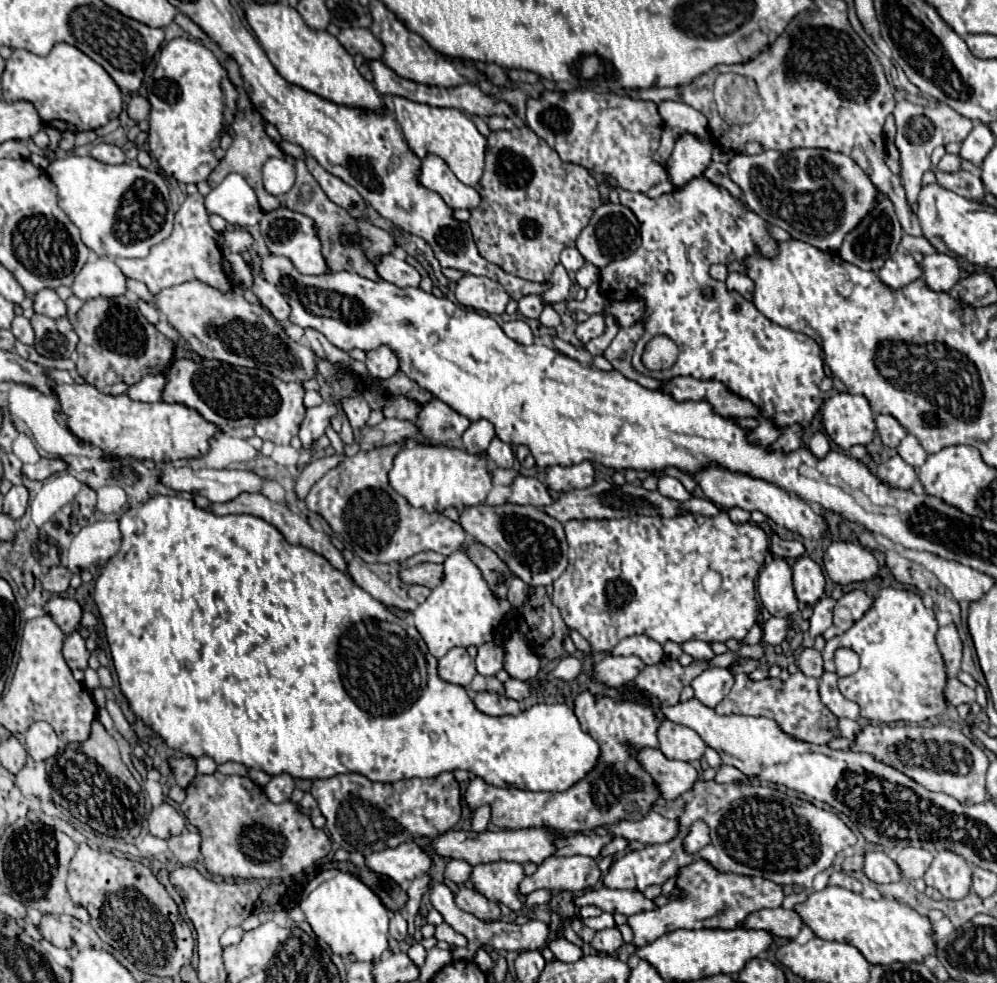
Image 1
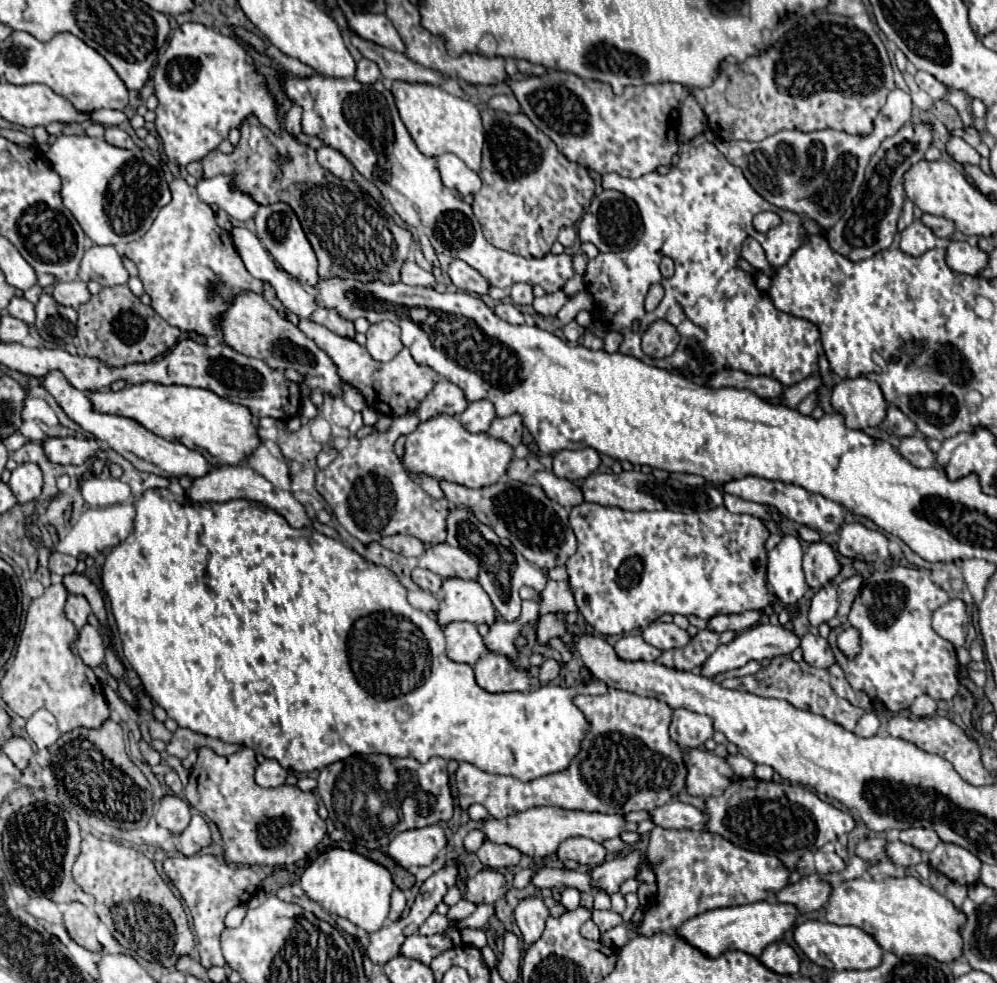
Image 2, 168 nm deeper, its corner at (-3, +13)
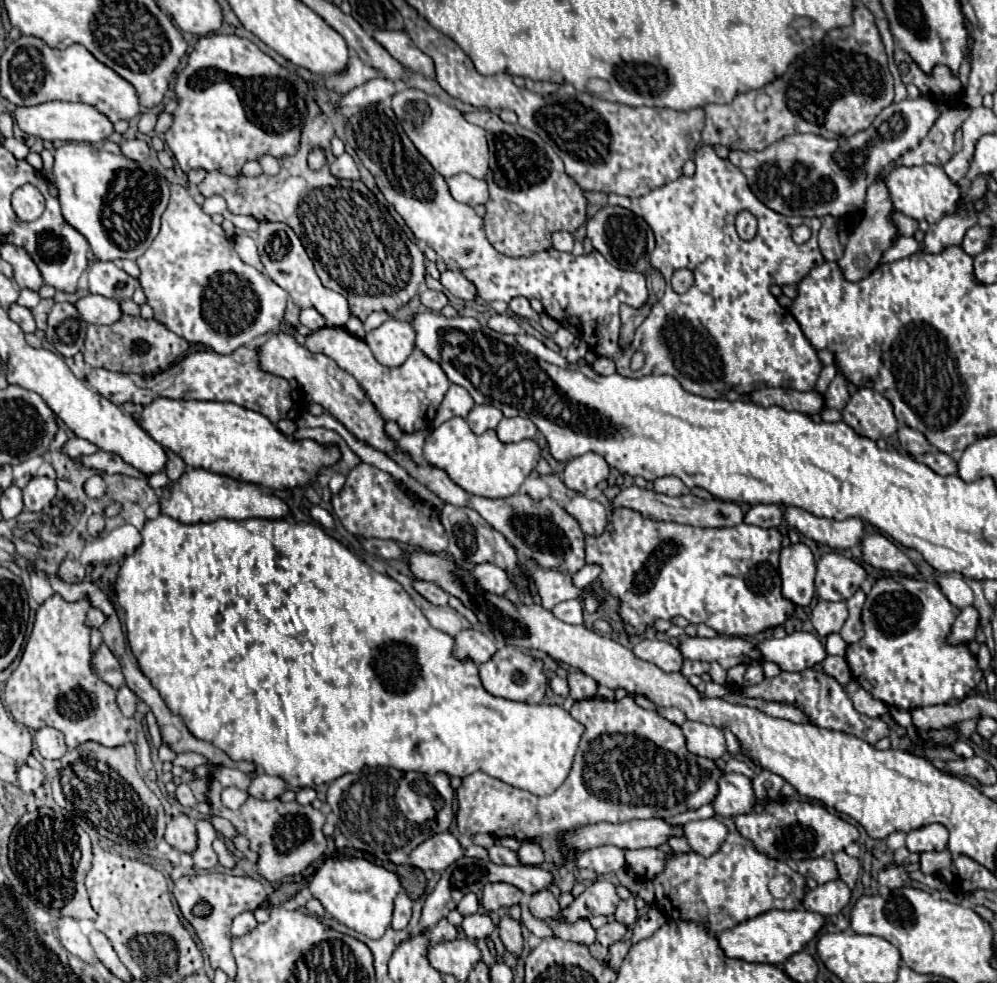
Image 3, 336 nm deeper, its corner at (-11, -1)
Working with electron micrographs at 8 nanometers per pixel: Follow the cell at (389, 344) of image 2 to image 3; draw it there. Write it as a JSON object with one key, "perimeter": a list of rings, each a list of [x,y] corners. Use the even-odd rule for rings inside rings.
{"perimeter":[[[389,318],[379,328],[367,332],[365,342],[383,366],[401,366],[415,348],[415,330],[405,320]]]}

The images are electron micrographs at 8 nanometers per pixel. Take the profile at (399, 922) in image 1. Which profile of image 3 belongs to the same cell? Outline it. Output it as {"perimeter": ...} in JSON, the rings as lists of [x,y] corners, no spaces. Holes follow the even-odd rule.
{"perimeter":[[[401,890],[395,898],[395,910],[393,910],[393,922],[391,928],[393,930],[403,930],[411,918],[411,904],[413,900],[405,894],[405,890]]]}

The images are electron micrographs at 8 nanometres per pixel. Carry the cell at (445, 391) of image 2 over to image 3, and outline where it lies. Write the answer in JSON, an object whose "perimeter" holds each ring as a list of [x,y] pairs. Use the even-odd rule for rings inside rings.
{"perimeter":[[[451,384],[445,398],[443,398],[443,402],[441,402],[441,406],[439,406],[439,410],[437,410],[437,416],[433,420],[433,428],[441,426],[443,422],[447,422],[453,416],[465,418],[473,406],[475,406],[475,402],[463,386]]]}

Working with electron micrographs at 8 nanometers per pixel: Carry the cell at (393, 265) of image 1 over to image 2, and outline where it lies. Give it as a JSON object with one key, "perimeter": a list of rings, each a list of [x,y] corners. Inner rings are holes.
{"perimeter":[[[407,260],[401,266],[401,282],[417,284],[417,286],[435,286],[435,278],[431,272],[425,272],[415,260]]]}

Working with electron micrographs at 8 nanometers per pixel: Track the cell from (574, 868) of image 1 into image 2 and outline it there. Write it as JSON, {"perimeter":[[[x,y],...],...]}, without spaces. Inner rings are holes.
{"perimeter":[[[581,836],[579,838],[569,838],[569,840],[561,842],[559,848],[557,848],[557,858],[561,862],[575,860],[575,862],[579,862],[583,866],[589,866],[589,868],[595,868],[595,866],[603,864],[605,856],[607,856],[607,852],[601,844],[597,844],[589,838],[581,838]]]}

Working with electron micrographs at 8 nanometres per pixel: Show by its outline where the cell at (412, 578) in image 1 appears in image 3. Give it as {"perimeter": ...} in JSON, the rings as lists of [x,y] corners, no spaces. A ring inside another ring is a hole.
{"perimeter":[[[479,564],[473,568],[473,578],[477,584],[493,594],[507,594],[513,590],[513,580],[507,576],[507,572],[495,564]]]}

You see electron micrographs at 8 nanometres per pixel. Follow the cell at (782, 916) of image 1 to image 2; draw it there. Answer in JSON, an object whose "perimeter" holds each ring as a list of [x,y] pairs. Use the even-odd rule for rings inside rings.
{"perimeter":[[[811,874],[809,878],[803,878],[797,884],[785,886],[781,892],[777,892],[777,902],[791,904],[799,912],[815,912],[825,906],[829,892],[831,886],[823,884],[817,874]]]}

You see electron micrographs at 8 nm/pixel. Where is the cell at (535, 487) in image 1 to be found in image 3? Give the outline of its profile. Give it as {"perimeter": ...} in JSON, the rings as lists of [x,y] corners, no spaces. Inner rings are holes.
{"perimeter":[[[577,494],[573,500],[569,500],[565,510],[581,524],[587,536],[599,536],[605,532],[607,512],[597,500],[589,500],[583,494]]]}

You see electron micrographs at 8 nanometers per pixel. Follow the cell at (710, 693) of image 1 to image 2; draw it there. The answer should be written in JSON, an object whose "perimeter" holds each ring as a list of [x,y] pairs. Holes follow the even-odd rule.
{"perimeter":[[[757,624],[755,628],[749,628],[747,632],[741,632],[737,636],[737,640],[729,642],[729,644],[721,644],[721,648],[717,648],[703,664],[701,674],[709,680],[713,680],[717,674],[729,672],[729,670],[737,670],[741,666],[745,666],[749,660],[763,660],[763,658],[775,658],[781,654],[791,654],[795,648],[799,646],[799,638],[785,630],[783,626],[773,626],[773,624]]]}

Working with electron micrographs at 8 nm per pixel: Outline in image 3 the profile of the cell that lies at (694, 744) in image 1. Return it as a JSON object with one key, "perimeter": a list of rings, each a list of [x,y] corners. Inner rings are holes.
{"perimeter":[[[685,720],[681,728],[687,738],[687,748],[691,752],[711,760],[719,760],[727,752],[727,742],[719,728],[701,722],[691,722],[691,720]]]}

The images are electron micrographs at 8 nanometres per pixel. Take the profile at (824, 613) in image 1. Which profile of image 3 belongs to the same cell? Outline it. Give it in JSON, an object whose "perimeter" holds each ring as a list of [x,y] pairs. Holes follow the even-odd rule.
{"perimeter":[[[819,600],[813,608],[811,622],[819,636],[829,636],[831,632],[839,632],[847,620],[847,606],[845,602],[827,602]]]}

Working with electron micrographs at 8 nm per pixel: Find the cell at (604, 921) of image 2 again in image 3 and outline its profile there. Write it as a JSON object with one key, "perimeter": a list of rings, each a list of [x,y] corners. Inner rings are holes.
{"perimeter":[[[607,922],[605,926],[597,928],[597,942],[603,946],[611,946],[613,942],[621,940],[625,934],[625,924],[621,922]]]}

